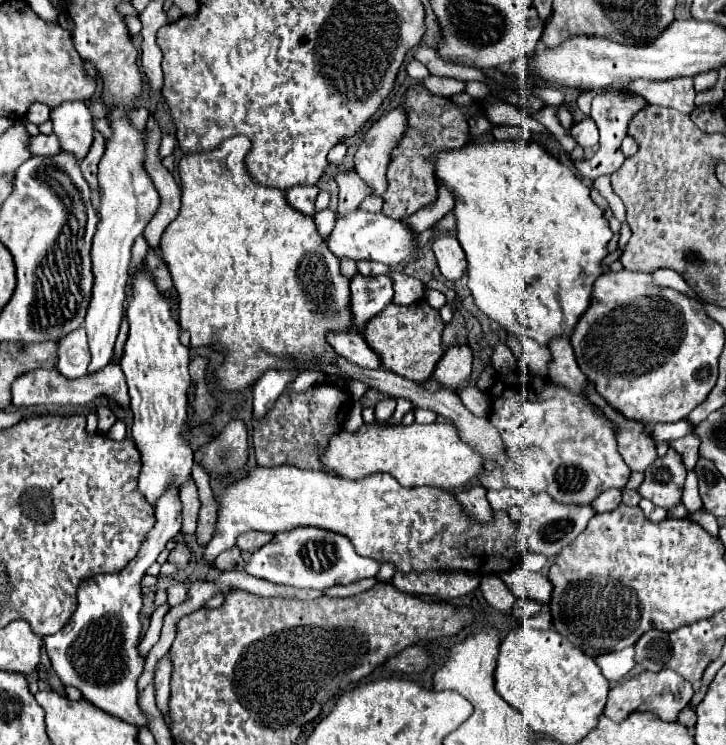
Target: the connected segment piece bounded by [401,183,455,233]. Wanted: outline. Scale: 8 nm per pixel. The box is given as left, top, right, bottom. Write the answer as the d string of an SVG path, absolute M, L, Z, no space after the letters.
M439 183L439 199L433 205L421 207L419 211L415 211L415 215L409 215L407 219L401 219L401 221L411 225L411 231L421 233L435 227L453 207L455 207L455 195L451 195L445 183Z

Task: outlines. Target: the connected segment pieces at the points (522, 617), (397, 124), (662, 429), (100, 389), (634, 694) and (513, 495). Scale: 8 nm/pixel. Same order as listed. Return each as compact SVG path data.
M517 601L515 603L515 609L513 609L513 617L519 619L519 621L527 621L531 617L535 617L543 607L537 603L537 601Z
M399 105L371 125L355 153L355 169L359 177L373 187L373 195L383 195L387 189L385 171L391 159L391 151L399 145L405 129L407 109Z
M683 421L683 423L665 423L665 425L657 423L657 425L653 425L651 433L653 433L655 441L665 443L665 441L681 439L681 437L685 437L685 435L693 433L693 425L689 425L687 421Z
M107 365L99 369L95 375L83 375L79 379L67 379L57 369L27 371L13 381L11 393L13 393L13 405L67 405L67 403L85 405L99 395L107 395L113 397L119 405L129 407L127 383L119 365Z
M663 669L663 671L643 671L619 685L615 685L609 691L609 701L605 707L605 715L613 721L623 721L627 715L631 715L633 711L653 711L657 713L663 721L677 721L679 711L691 701L693 697L693 687L689 681L683 681L681 675L677 675L671 669Z
M503 487L499 491L487 491L487 501L493 509L509 509L513 505L523 505L527 501L527 495L519 489Z

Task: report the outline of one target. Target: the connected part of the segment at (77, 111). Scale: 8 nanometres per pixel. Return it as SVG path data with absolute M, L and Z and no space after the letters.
M67 101L51 111L53 133L59 137L61 151L83 159L93 143L91 113L83 101Z

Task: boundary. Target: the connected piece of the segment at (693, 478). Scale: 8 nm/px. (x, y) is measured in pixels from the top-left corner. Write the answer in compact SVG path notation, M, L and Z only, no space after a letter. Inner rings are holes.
M693 471L687 473L687 481L685 481L685 485L683 485L683 499L681 499L681 501L683 501L683 505L687 507L689 513L695 513L697 509L703 507L701 497L699 497L699 493L697 493L697 475L695 475Z

